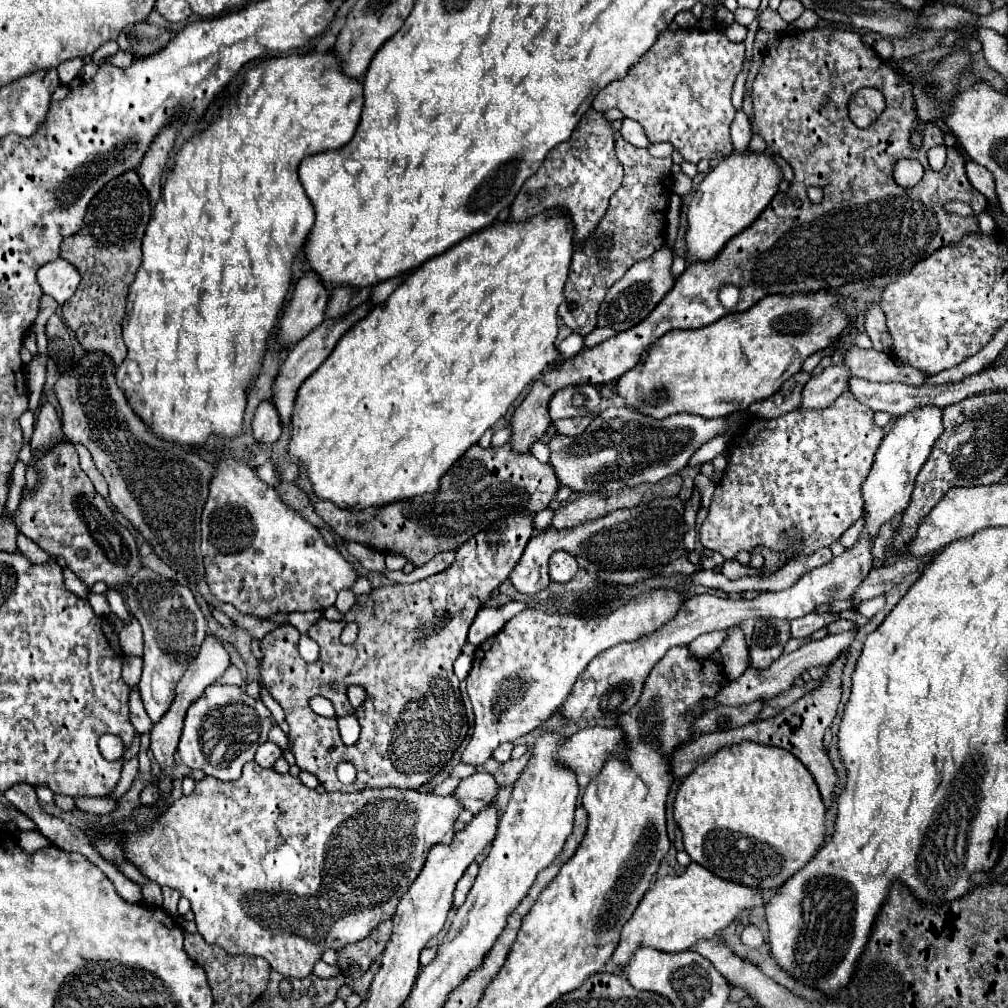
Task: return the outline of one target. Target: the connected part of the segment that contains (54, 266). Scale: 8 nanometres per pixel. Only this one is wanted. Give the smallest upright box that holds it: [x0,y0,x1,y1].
[38,258,80,304]

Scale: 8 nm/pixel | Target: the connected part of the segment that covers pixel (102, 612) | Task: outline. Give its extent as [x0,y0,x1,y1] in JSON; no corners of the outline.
[88,592,110,618]

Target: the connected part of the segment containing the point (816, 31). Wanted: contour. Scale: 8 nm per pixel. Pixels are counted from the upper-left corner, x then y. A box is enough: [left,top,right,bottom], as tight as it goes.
[510,28,988,454]

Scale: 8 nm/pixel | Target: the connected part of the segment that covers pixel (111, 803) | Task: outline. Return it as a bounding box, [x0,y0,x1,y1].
[74,796,118,816]

